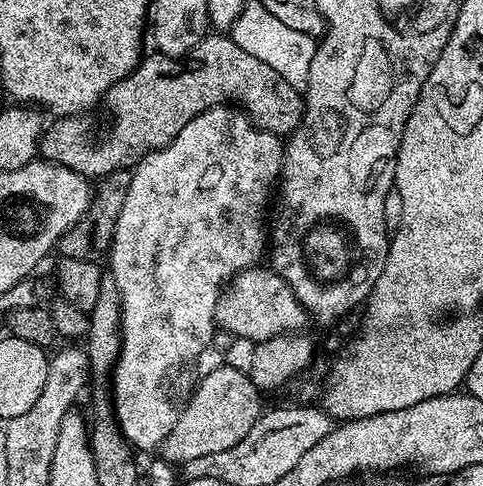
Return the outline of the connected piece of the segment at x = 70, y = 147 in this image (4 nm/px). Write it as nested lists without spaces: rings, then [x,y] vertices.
[[[209,33],[201,40],[199,46],[194,51],[189,52],[188,55],[181,57],[174,57],[172,55],[163,55],[160,53],[153,53],[153,56],[142,58],[141,62],[137,64],[137,68],[127,77],[123,77],[113,86],[103,100],[103,107],[109,110],[109,115],[113,118],[113,124],[109,127],[109,132],[106,135],[97,136],[97,131],[93,128],[93,123],[89,120],[88,114],[82,113],[80,115],[62,115],[54,118],[52,122],[46,126],[45,131],[41,134],[41,145],[39,148],[39,155],[44,162],[54,163],[55,165],[63,165],[67,169],[71,169],[75,173],[84,175],[90,181],[100,180],[102,177],[109,175],[113,171],[122,169],[132,169],[137,166],[138,161],[143,157],[147,157],[153,151],[163,149],[168,145],[174,137],[179,133],[179,129],[183,129],[183,125],[187,125],[187,121],[191,121],[195,117],[199,117],[199,113],[203,113],[207,109],[216,107],[218,105],[225,105],[232,101],[234,104],[240,105],[245,114],[252,119],[253,124],[257,127],[263,127],[267,133],[278,137],[288,137],[292,135],[294,129],[301,124],[301,118],[305,113],[305,101],[302,92],[296,91],[291,84],[283,77],[279,77],[279,73],[275,73],[275,69],[271,69],[271,65],[267,65],[264,61],[259,61],[259,57],[251,57],[251,53],[247,53],[247,49],[239,49],[239,45],[235,45],[235,41],[225,33]]]

